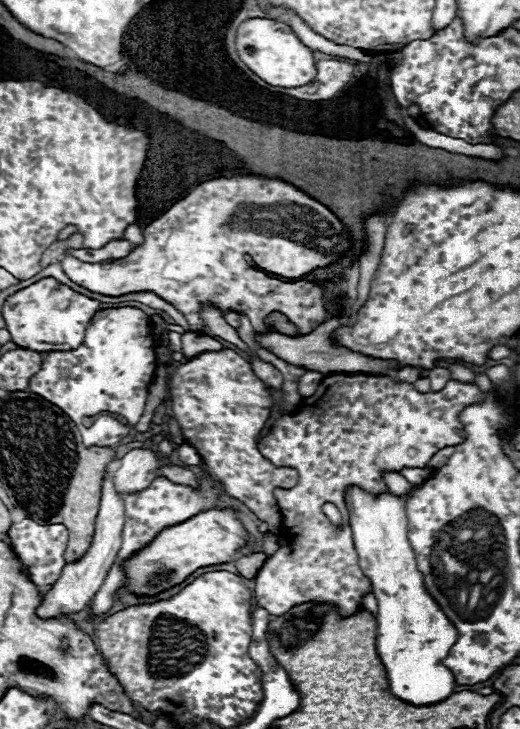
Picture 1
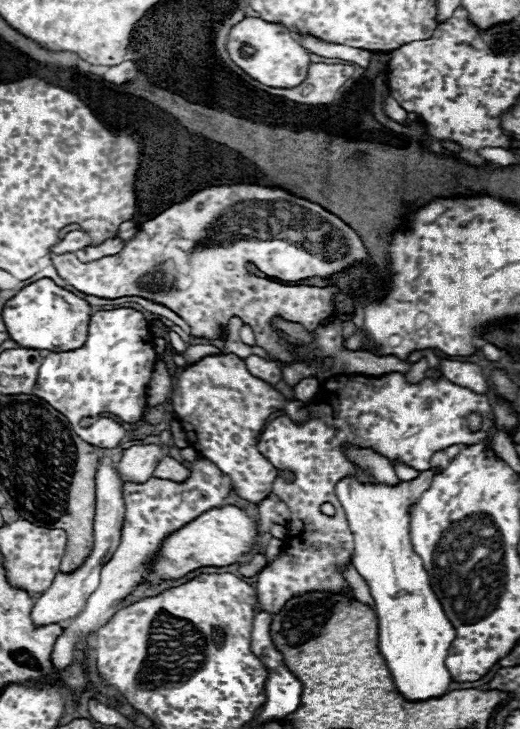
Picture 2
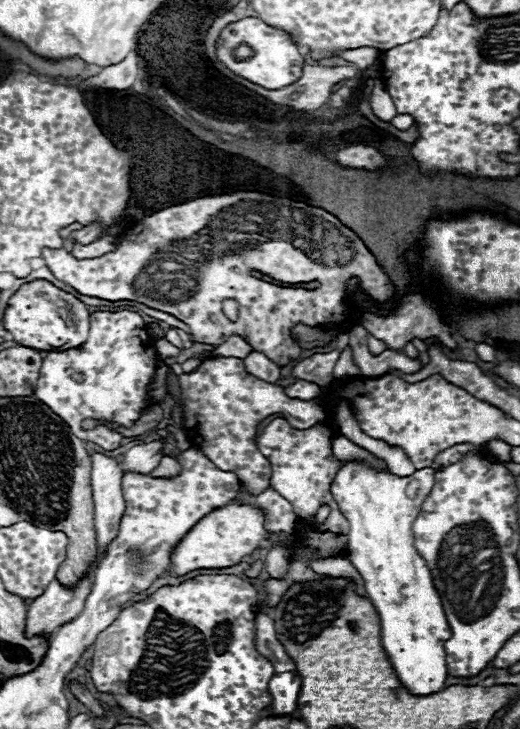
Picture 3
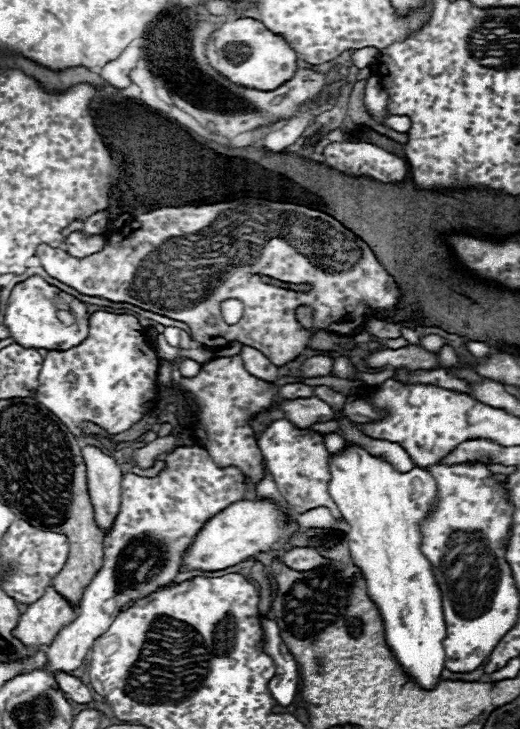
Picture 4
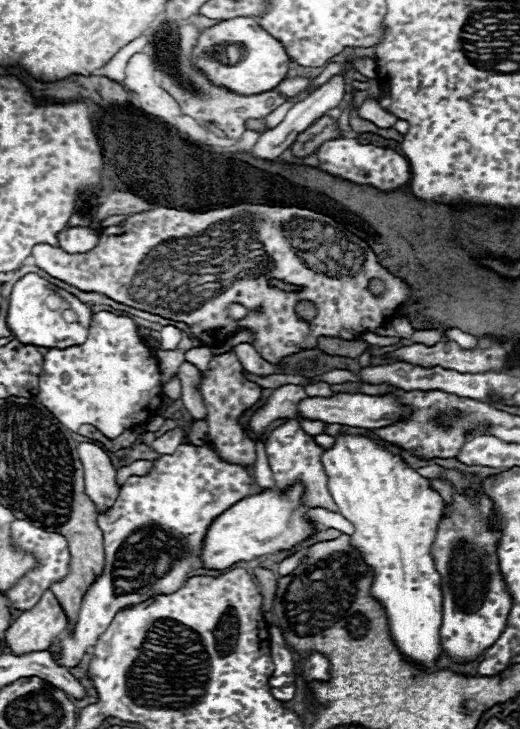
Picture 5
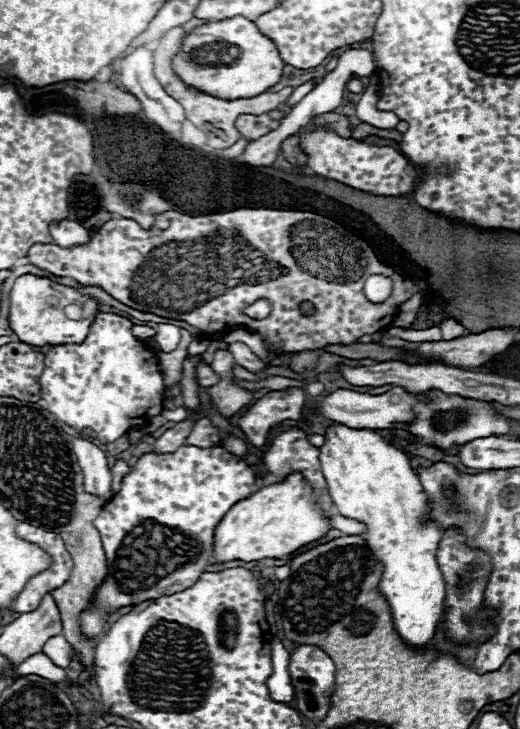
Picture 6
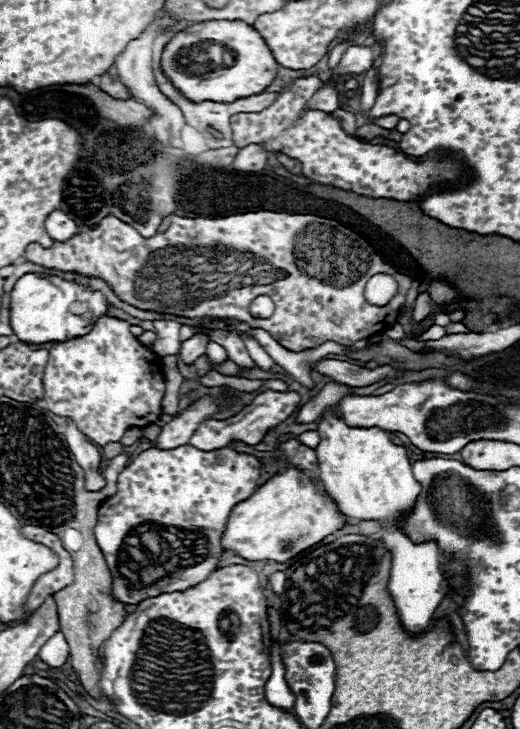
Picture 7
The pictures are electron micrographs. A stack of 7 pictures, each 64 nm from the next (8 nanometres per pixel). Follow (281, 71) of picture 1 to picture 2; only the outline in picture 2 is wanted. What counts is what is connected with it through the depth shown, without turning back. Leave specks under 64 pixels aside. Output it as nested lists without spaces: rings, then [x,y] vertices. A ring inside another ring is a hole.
[[[244,18],[236,26],[232,26],[228,34],[228,54],[230,60],[242,68],[250,78],[270,86],[270,88],[292,88],[298,86],[310,66],[310,52],[306,52],[294,38],[288,28],[282,24],[270,24],[262,18]],[[242,46],[254,48],[250,56],[242,56]]]

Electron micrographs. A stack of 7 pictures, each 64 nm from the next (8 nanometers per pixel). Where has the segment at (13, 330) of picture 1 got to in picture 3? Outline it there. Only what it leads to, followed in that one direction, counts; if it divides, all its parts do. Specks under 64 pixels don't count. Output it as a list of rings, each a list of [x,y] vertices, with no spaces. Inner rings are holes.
[[[32,280],[22,284],[8,300],[8,308],[4,312],[4,328],[12,334],[16,344],[22,344],[26,348],[38,348],[38,350],[70,350],[70,348],[78,348],[80,344],[86,342],[88,338],[88,312],[86,306],[74,298],[72,294],[62,292],[60,288],[56,288],[54,284],[46,282],[46,280]],[[60,298],[62,298],[62,308],[70,310],[70,314],[74,316],[74,322],[70,326],[64,324],[64,320],[60,320],[58,316],[58,308],[60,308]]]

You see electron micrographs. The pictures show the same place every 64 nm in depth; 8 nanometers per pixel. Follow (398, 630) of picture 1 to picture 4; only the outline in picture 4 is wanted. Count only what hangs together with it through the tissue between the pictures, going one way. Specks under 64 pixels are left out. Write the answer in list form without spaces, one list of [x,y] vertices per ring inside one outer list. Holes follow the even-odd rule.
[[[346,442],[344,450],[338,454],[332,454],[330,460],[330,484],[328,492],[332,500],[338,504],[338,510],[342,518],[352,526],[348,536],[350,554],[354,556],[354,564],[362,568],[362,574],[366,578],[368,596],[378,606],[382,618],[384,618],[384,630],[386,630],[386,642],[390,650],[396,654],[402,668],[424,688],[432,688],[440,672],[444,668],[444,648],[442,640],[446,636],[446,622],[442,612],[442,594],[436,584],[436,576],[432,572],[432,564],[422,554],[422,530],[420,522],[430,516],[430,510],[436,502],[438,486],[434,478],[420,470],[410,472],[398,472],[386,458],[372,456],[368,450],[354,442]]]

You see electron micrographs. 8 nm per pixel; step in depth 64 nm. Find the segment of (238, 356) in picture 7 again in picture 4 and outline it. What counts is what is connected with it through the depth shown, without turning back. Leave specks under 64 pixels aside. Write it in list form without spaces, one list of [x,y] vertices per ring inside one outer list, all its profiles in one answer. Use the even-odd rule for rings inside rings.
[[[242,346],[240,356],[242,356],[242,360],[244,360],[244,368],[246,368],[252,376],[256,376],[256,378],[260,378],[260,380],[266,380],[266,382],[278,378],[278,368],[276,368],[266,356],[262,356],[262,352],[258,352],[256,348],[252,348],[252,346]]]

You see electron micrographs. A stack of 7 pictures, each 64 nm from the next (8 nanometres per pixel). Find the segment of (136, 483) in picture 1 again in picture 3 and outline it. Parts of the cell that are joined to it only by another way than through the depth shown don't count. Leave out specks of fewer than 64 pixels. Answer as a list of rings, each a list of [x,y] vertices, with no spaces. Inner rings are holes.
[[[154,440],[150,444],[142,444],[142,446],[134,446],[128,450],[124,462],[120,464],[124,468],[124,472],[138,472],[138,474],[148,474],[150,470],[154,470],[160,462],[160,450],[164,448],[164,440]]]

